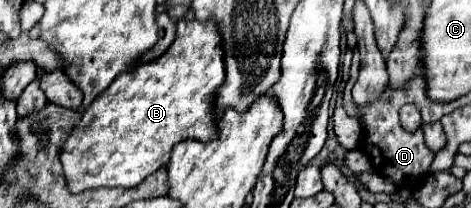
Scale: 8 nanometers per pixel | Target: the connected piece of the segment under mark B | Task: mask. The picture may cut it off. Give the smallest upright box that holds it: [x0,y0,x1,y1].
[60,19,224,191]

